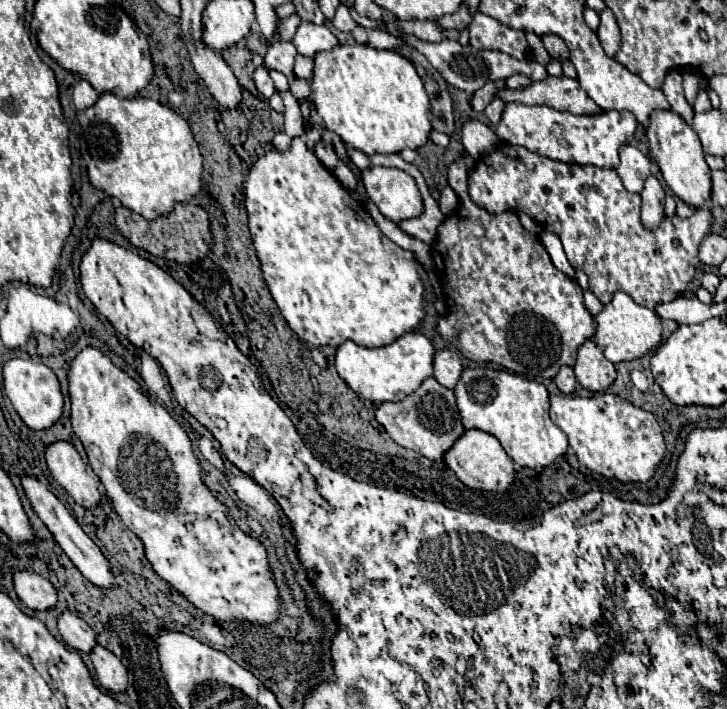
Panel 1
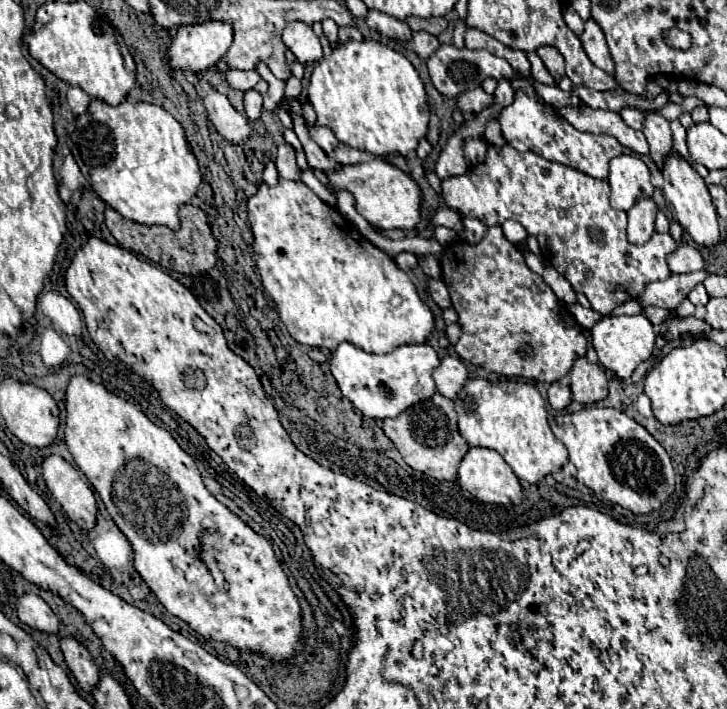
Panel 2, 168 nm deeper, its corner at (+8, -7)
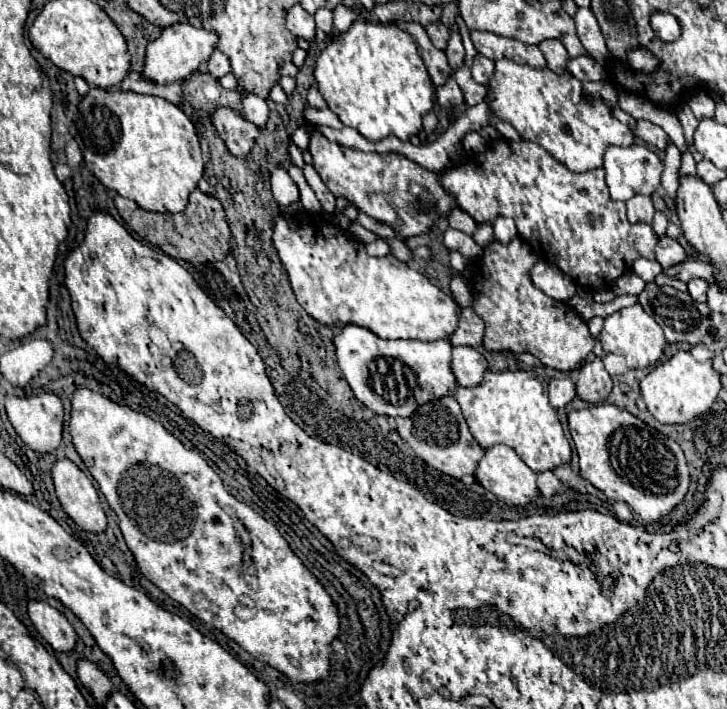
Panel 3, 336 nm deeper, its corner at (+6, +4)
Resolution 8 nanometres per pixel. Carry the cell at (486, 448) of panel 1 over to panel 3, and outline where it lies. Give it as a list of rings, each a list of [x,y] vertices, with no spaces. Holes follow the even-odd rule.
[[[499,444],[485,450],[477,468],[477,480],[485,490],[511,506],[527,506],[539,496],[535,484],[537,472],[533,472],[509,446]]]

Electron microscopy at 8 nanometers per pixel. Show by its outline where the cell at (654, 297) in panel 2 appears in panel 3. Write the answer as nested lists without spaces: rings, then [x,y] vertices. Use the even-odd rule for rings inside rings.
[[[633,260],[633,268],[631,268],[635,274],[639,274],[639,278],[643,278],[645,282],[653,282],[655,276],[659,276],[663,272],[661,264],[657,264],[655,260]]]

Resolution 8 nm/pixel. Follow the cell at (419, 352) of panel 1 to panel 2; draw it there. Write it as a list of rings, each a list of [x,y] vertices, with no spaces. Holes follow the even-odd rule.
[[[341,343],[335,351],[333,351],[333,359],[331,359],[331,373],[341,389],[341,393],[367,417],[371,419],[387,419],[387,417],[397,417],[399,413],[403,413],[407,407],[411,407],[417,401],[429,399],[435,393],[435,383],[433,383],[433,369],[439,365],[439,357],[435,353],[435,349],[431,345],[401,345],[395,351],[387,353],[387,355],[375,355],[375,353],[365,353],[361,349],[357,349],[351,343]]]

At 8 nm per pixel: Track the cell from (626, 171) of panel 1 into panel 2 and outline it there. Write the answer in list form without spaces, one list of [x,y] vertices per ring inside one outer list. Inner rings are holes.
[[[619,155],[609,161],[611,207],[629,211],[641,195],[651,195],[653,185],[649,181],[647,165],[633,155]]]

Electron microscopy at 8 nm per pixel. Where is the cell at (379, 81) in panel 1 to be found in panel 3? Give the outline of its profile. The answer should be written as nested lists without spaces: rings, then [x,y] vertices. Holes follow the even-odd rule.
[[[357,20],[347,32],[339,34],[335,40],[331,40],[327,44],[327,48],[321,52],[321,56],[317,58],[317,64],[315,64],[315,78],[317,78],[319,92],[327,100],[327,106],[341,118],[341,122],[345,126],[355,128],[369,142],[377,142],[377,140],[383,140],[387,136],[397,136],[399,140],[407,142],[409,136],[413,136],[413,134],[417,134],[421,130],[421,118],[423,118],[423,114],[427,114],[433,108],[433,82],[431,82],[431,76],[429,76],[429,72],[427,72],[427,68],[425,68],[425,64],[423,64],[423,60],[419,56],[419,50],[417,50],[415,40],[409,36],[409,32],[405,32],[397,24],[371,24],[367,20]]]

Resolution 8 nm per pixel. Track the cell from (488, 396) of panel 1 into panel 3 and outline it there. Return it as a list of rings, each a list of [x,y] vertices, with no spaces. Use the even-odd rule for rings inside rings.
[[[487,372],[483,384],[475,388],[459,386],[455,400],[461,404],[471,434],[485,450],[495,444],[511,446],[535,472],[555,470],[571,462],[571,444],[561,428],[557,410],[549,404],[547,382],[537,372]]]

